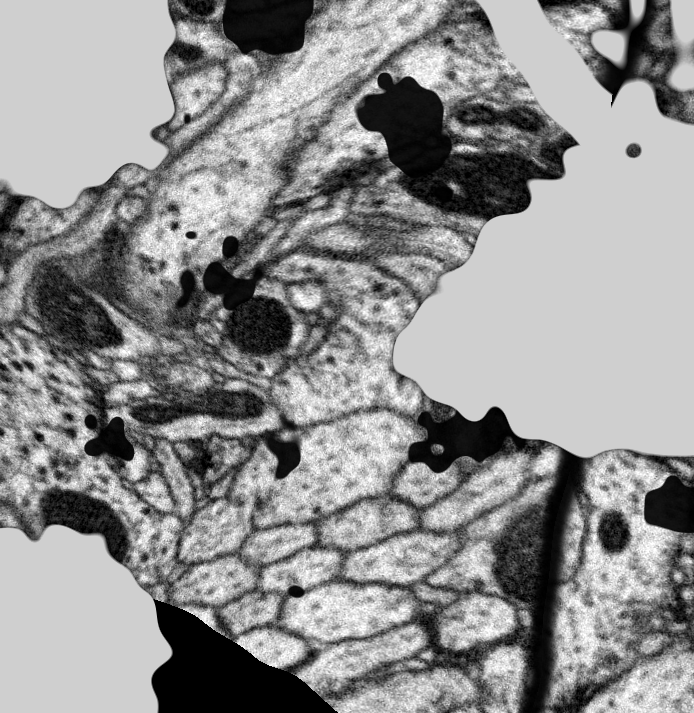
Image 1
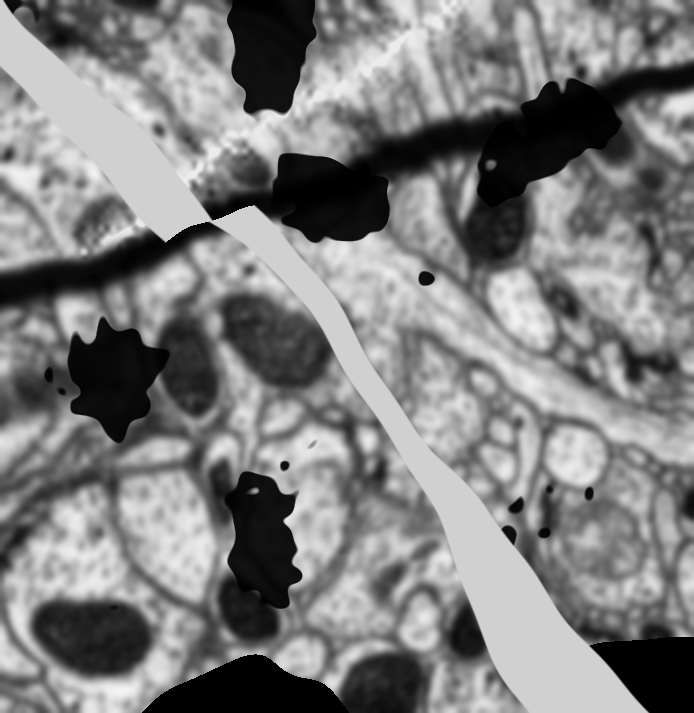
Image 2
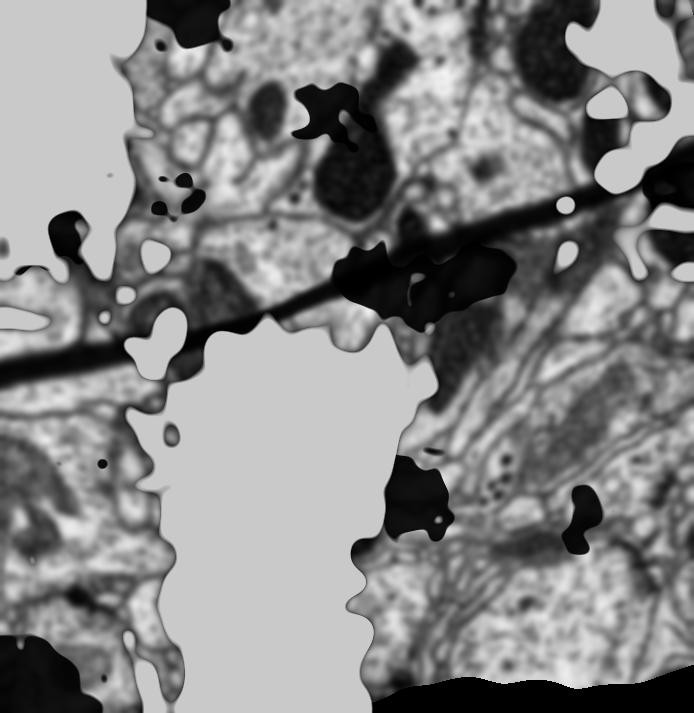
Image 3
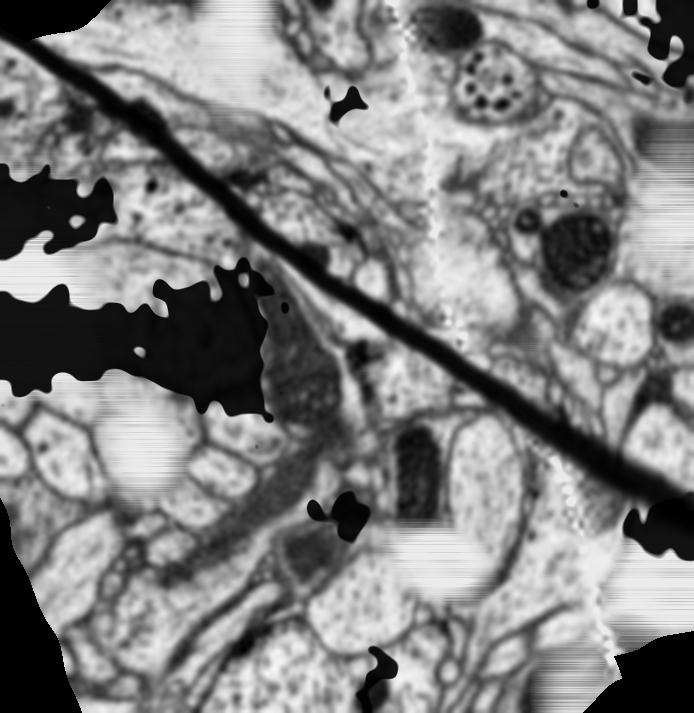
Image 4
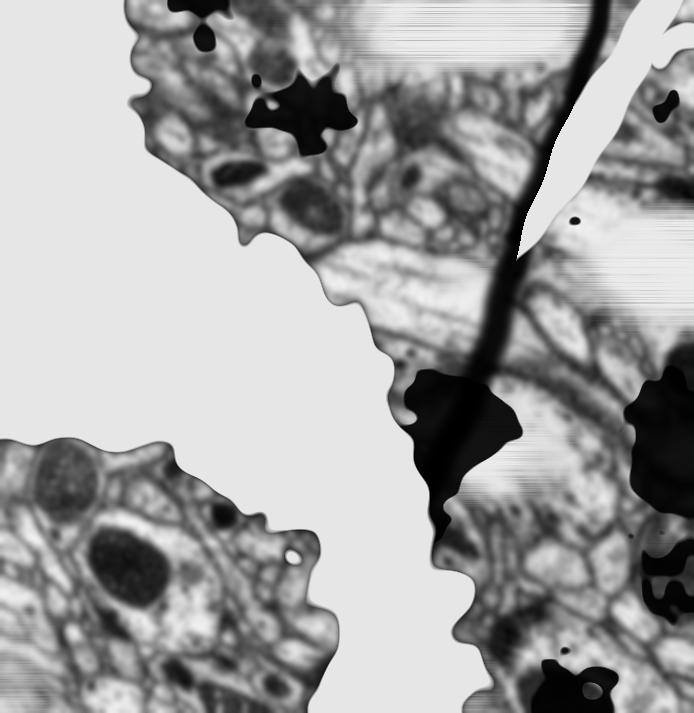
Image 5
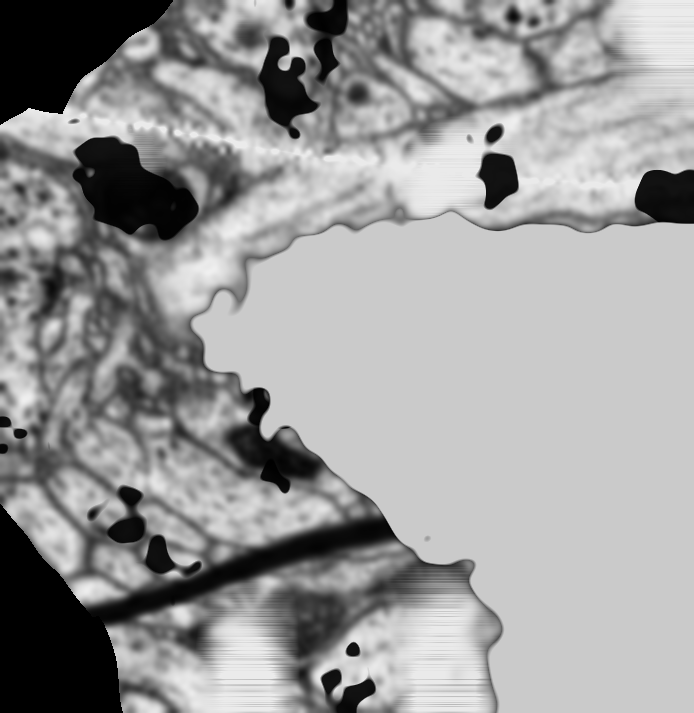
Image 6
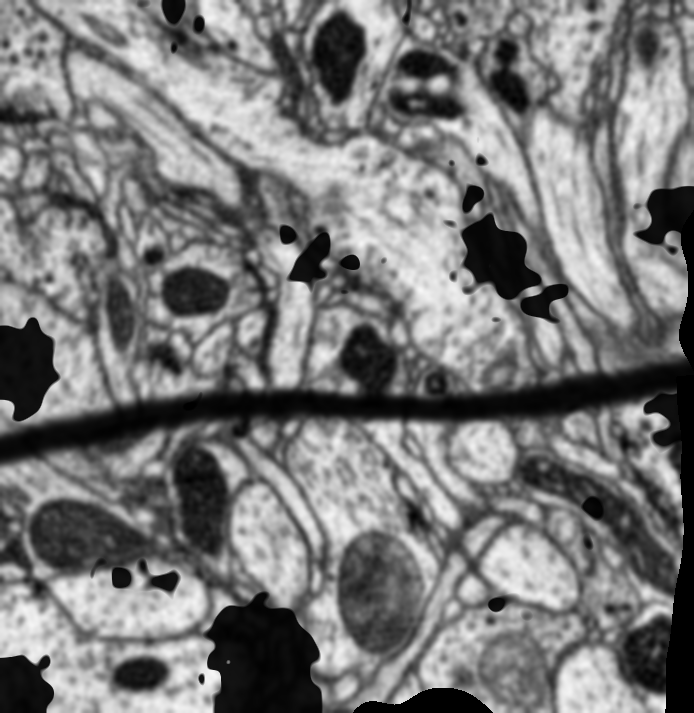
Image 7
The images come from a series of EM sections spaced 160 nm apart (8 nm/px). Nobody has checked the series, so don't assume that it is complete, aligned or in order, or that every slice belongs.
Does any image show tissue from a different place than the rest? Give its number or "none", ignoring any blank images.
5

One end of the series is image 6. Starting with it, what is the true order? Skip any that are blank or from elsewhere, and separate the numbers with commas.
6, 1, 7, 4, 2, 3

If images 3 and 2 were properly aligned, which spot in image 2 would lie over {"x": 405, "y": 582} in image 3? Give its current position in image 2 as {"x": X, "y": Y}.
{"x": 560, "y": 184}

